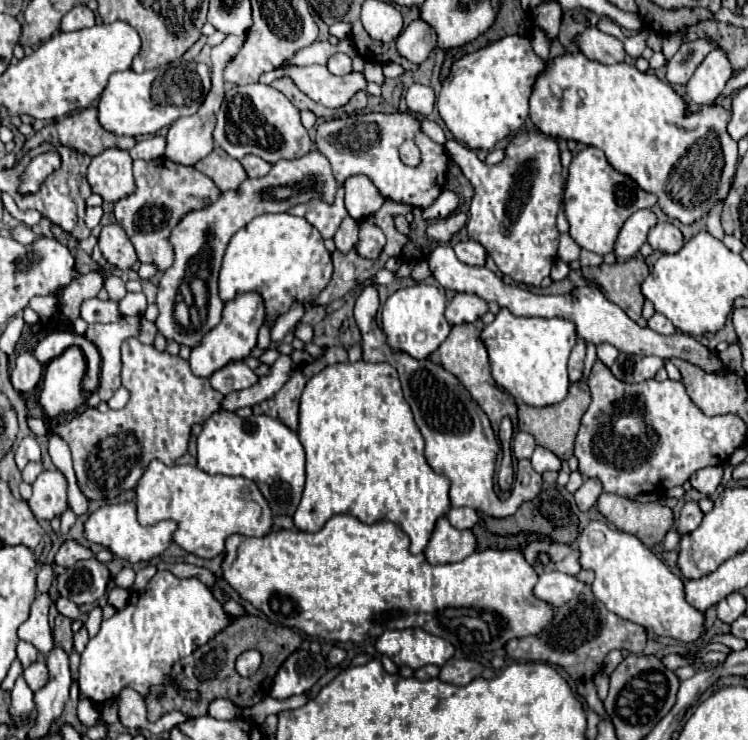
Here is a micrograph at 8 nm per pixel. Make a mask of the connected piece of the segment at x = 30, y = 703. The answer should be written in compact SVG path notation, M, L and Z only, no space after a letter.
M20 676L16 680L16 686L12 688L12 716L16 724L28 722L28 714L34 710L34 694L26 686L24 678Z

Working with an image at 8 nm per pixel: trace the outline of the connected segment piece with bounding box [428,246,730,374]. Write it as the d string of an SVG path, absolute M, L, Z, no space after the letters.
M436 246L430 256L428 256L428 268L432 272L432 276L446 288L446 290L454 290L454 292L468 292L468 294L476 294L486 302L498 302L500 306L508 308L512 314L516 316L542 316L542 318L564 318L564 320L572 320L576 326L576 332L580 338L594 342L594 344L602 344L608 342L612 346L616 346L620 352L624 354L636 354L636 356L658 356L662 360L670 360L670 358L680 358L686 360L702 370L706 370L708 374L720 374L722 370L730 372L730 368L718 358L716 352L712 352L708 346L704 346L698 338L684 334L684 332L676 332L672 336L664 336L658 334L654 330L650 330L648 326L638 326L634 320L630 320L626 316L626 312L616 306L614 302L606 300L606 296L600 292L600 288L596 286L584 286L584 288L574 288L568 294L562 296L540 296L540 294L532 294L524 288L518 286L510 286L504 284L502 278L498 278L492 270L488 270L486 266L468 266L464 262L460 262L454 254L454 250L450 246Z

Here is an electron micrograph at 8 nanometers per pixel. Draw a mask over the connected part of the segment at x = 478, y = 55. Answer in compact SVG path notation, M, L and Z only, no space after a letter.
M524 36L500 38L498 42L456 60L438 98L440 116L454 140L472 150L492 150L496 142L518 132L528 118L528 98L536 76L542 70L544 60L534 54L530 40Z

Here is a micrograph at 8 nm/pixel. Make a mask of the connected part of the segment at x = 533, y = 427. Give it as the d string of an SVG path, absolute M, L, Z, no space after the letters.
M572 384L568 396L558 404L544 406L544 408L532 408L532 406L520 404L518 406L518 428L532 434L536 438L538 446L548 448L560 460L568 460L572 456L572 450L574 450L574 438L576 438L576 432L580 428L580 418L586 412L588 404L590 404L588 390L582 390L578 384Z

